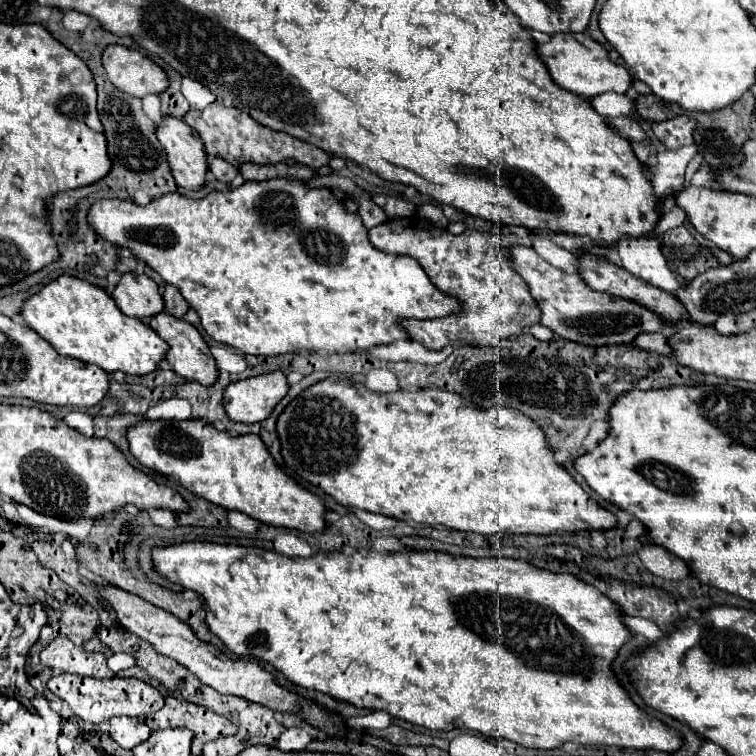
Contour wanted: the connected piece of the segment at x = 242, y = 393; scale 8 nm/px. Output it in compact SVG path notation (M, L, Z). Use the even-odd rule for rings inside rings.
M277 370L271 374L233 382L225 390L223 406L233 422L255 424L267 420L267 416L285 398L287 392L287 376Z

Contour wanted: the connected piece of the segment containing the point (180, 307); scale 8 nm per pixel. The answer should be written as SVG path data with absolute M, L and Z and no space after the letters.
M171 284L165 286L165 292L163 292L163 300L165 300L165 312L169 312L171 316L175 318L183 318L189 310L185 298L179 294L179 290Z

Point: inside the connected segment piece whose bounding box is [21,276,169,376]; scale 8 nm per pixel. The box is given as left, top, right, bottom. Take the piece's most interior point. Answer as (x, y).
(81, 321)

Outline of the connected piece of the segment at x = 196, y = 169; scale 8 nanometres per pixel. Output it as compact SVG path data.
M167 116L157 132L175 182L187 190L201 190L207 174L207 152L199 134L173 116Z

